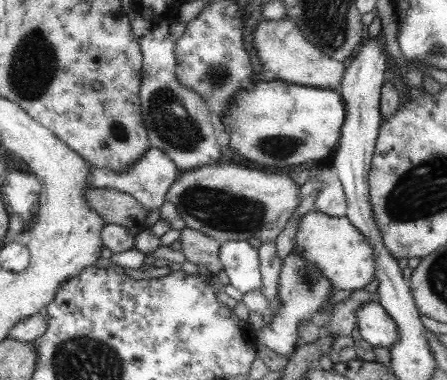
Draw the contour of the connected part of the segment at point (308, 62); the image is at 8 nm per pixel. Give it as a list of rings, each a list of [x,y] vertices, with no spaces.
[[[285,17],[279,21],[262,20],[252,33],[253,47],[263,73],[267,77],[313,88],[340,89],[340,79],[344,73],[342,62],[318,50],[300,30],[292,18]]]

